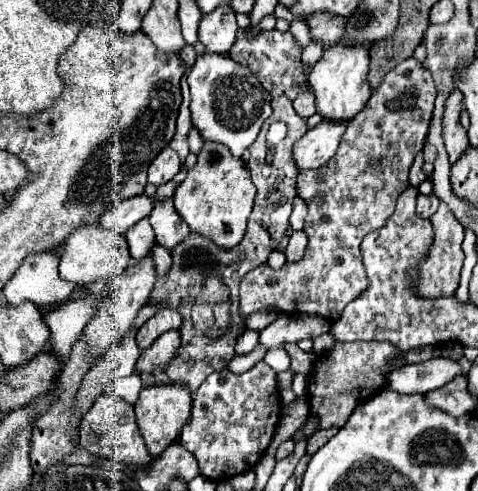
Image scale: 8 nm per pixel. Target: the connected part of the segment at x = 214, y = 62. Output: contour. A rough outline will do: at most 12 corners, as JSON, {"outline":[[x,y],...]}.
{"outline":[[196,55],[188,75],[202,139],[242,157],[270,93],[230,57]]}

